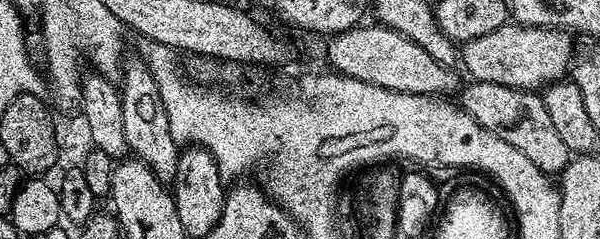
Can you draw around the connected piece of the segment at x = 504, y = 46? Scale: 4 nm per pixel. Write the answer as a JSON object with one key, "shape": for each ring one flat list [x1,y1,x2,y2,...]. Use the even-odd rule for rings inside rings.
{"shape":[[509,21,477,39,463,44,462,67,481,83,497,83,517,87,523,91,543,89,550,83,559,83,569,74,574,63,573,36,555,27,526,27]]}

